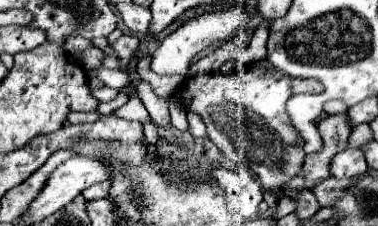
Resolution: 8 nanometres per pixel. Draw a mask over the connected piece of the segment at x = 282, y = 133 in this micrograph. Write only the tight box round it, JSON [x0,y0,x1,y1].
[178,60,321,194]

